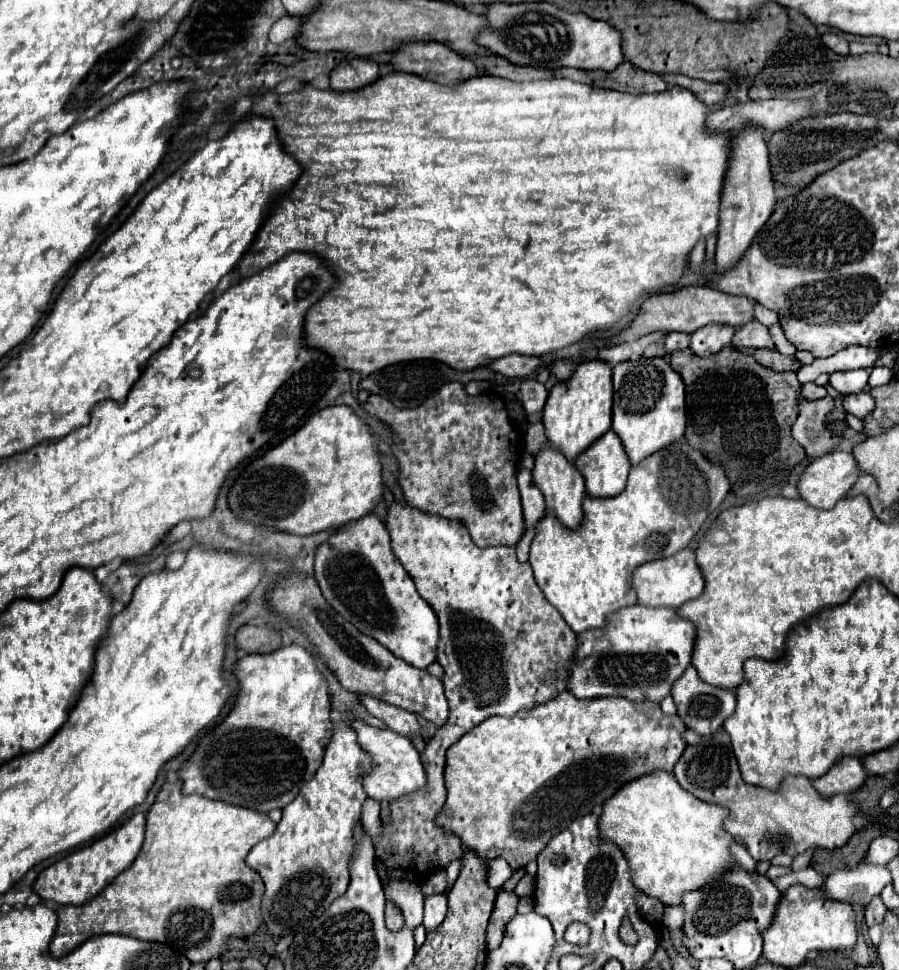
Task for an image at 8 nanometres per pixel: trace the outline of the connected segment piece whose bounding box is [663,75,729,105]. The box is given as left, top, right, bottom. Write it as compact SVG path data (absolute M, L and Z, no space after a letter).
M665 75L663 77L667 83L675 83L681 85L689 91L693 91L701 101L705 101L707 105L715 105L715 103L723 103L729 89L725 87L725 83L707 83L701 79L689 79L683 75Z

